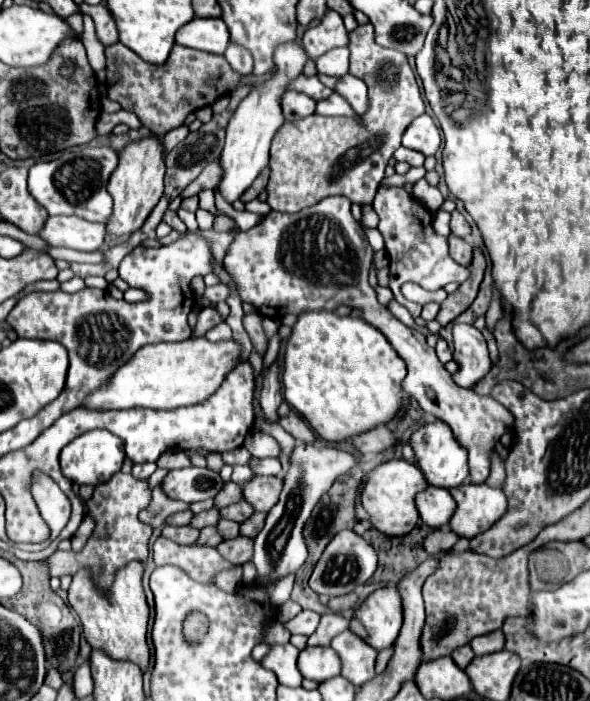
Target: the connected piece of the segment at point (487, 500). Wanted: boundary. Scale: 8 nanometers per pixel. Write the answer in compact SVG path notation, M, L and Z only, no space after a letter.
M464 482L462 486L452 488L450 494L456 500L456 510L448 522L450 530L468 540L488 530L508 506L504 492L490 488L488 484Z

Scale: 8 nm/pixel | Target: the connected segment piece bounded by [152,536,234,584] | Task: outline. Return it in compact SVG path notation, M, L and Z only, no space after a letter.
M158 538L152 546L154 562L156 566L172 564L186 570L186 574L200 582L200 584L212 584L212 578L222 572L234 568L228 560L220 556L216 548L210 546L180 546L168 538Z

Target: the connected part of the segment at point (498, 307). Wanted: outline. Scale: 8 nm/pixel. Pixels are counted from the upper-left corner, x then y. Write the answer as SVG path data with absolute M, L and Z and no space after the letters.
M494 296L486 313L486 328L493 334L496 322L503 316L502 300Z

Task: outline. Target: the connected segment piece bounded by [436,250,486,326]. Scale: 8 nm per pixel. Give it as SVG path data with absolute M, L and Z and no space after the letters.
M474 250L474 258L472 258L470 270L472 270L470 278L454 294L450 294L442 302L440 312L436 316L436 320L442 326L446 326L448 322L456 320L474 302L474 298L478 294L478 288L480 288L480 282L482 282L482 276L484 276L484 270L486 270L486 258L484 258L482 250Z

